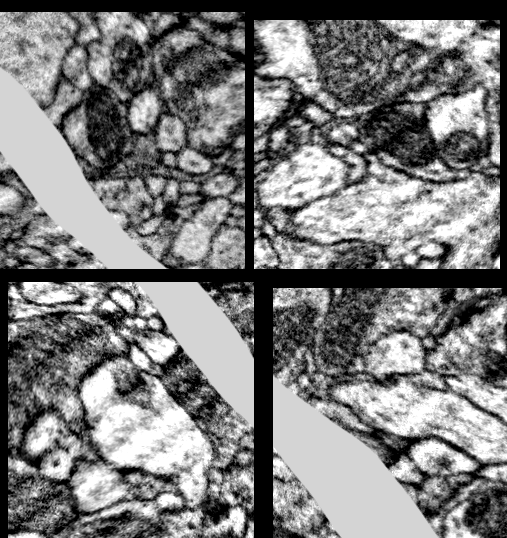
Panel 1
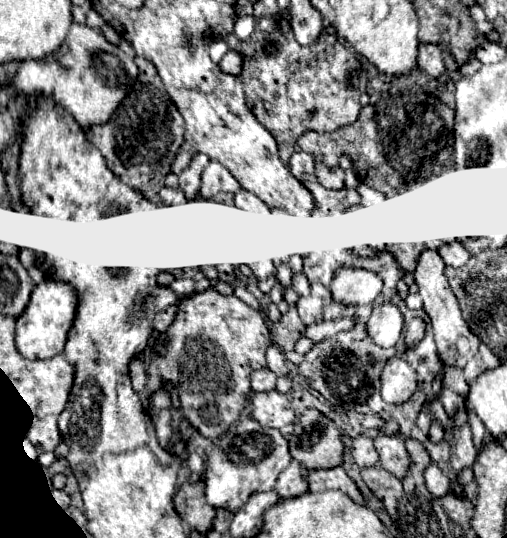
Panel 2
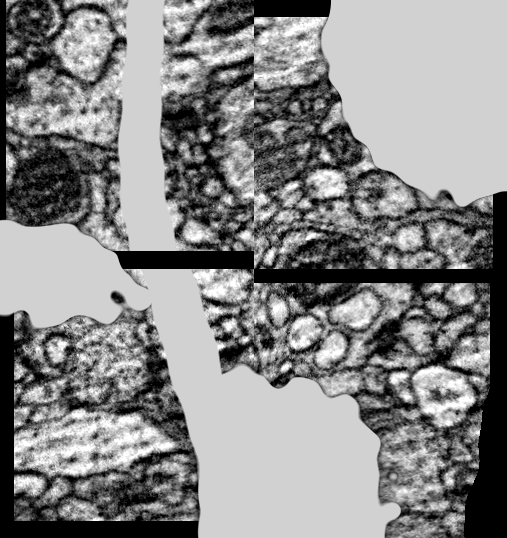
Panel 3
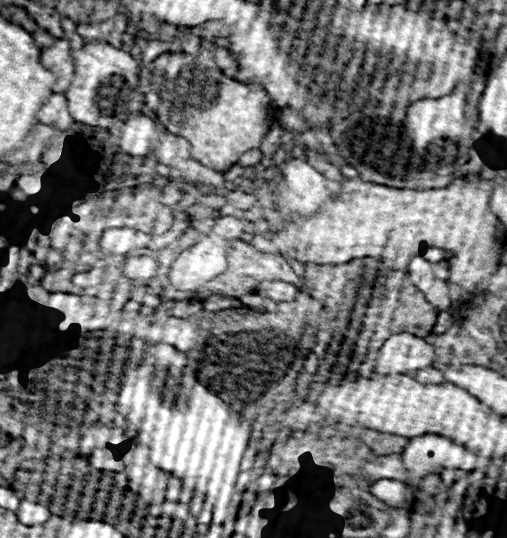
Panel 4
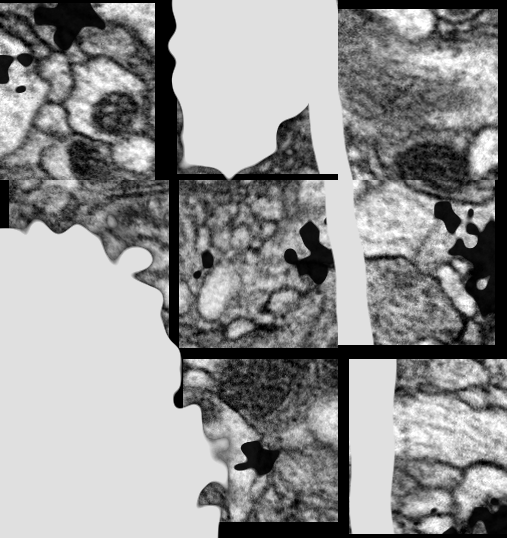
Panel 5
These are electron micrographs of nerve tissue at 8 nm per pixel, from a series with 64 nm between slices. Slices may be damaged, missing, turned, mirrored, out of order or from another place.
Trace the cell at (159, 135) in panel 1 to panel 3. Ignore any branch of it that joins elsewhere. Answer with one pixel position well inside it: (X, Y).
(288, 194)

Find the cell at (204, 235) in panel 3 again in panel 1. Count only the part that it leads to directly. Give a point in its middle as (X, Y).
(221, 185)

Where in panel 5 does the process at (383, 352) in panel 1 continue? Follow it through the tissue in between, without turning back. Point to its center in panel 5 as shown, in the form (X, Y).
(452, 371)

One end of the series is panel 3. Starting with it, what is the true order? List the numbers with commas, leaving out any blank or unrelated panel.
3, 2, 5, 4, 1

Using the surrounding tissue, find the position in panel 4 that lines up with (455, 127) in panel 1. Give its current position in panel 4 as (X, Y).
(432, 135)

